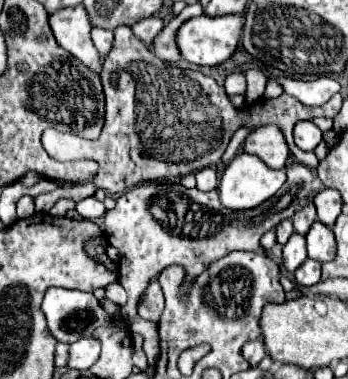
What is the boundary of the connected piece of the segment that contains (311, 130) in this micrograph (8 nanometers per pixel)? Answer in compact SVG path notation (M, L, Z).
M301 121L295 125L295 143L303 151L313 151L319 145L321 137L323 133L313 121Z

